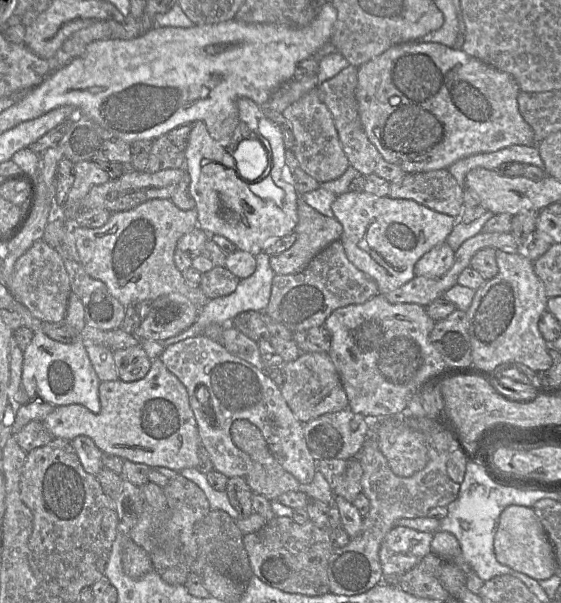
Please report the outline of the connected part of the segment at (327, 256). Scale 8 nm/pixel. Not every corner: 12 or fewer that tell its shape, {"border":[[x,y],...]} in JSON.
{"border":[[336,240],[275,274],[264,314],[294,333],[378,294]]}

